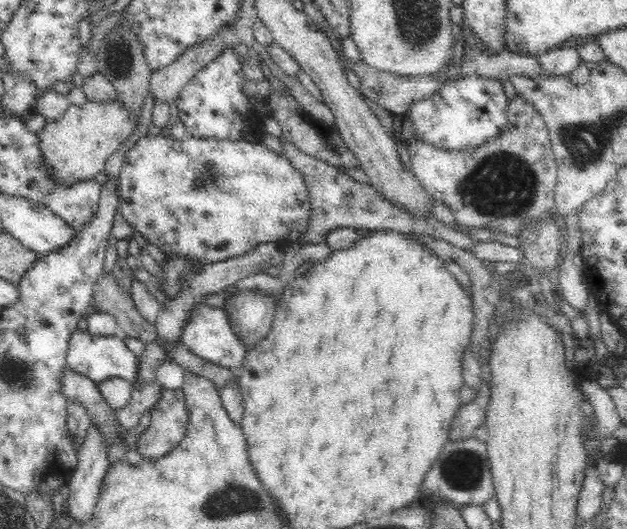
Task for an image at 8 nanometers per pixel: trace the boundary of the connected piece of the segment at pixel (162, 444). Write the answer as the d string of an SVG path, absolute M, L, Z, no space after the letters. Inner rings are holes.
M162 389L151 411L149 426L137 436L135 446L142 459L154 461L177 448L188 427L188 408L177 390Z

